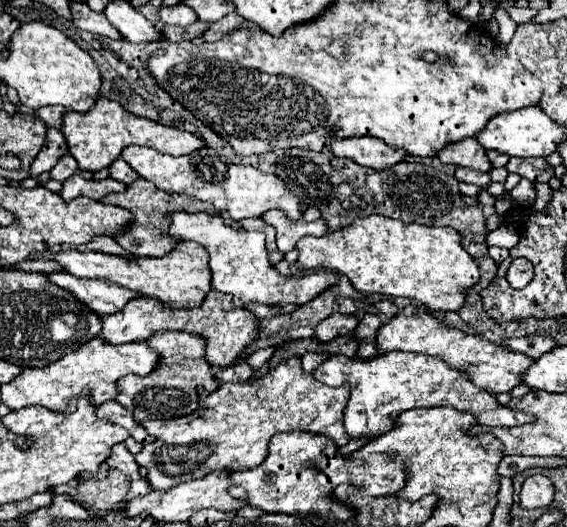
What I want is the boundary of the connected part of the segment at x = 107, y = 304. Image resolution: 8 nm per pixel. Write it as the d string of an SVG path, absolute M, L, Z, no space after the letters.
M68 272L48 274L48 280L52 284L58 284L60 288L66 288L68 292L72 292L80 302L84 302L88 308L92 308L100 316L120 312L128 300L142 296L140 292L122 288L118 284L110 284L106 280L78 278L78 276L68 274Z

